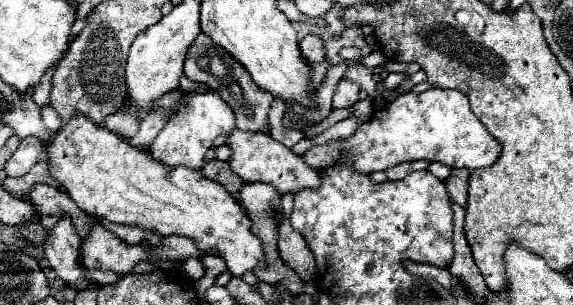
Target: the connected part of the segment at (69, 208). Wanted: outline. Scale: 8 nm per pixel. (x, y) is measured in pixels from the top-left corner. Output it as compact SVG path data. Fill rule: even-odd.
M35 184L29 190L27 200L35 206L37 216L39 216L39 222L43 224L45 230L49 230L63 212L73 218L73 224L75 224L77 234L81 238L87 234L87 228L93 224L93 218L91 216L87 216L75 202L71 202L71 198L65 192L53 188L53 186Z

